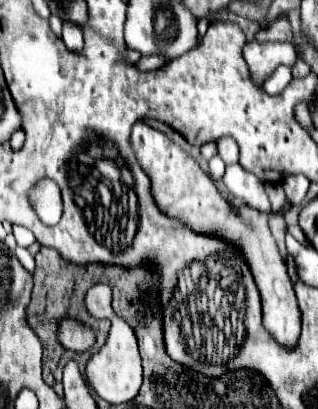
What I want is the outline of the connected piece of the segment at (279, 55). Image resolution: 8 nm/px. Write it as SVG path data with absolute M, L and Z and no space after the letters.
M249 41L243 47L243 59L247 61L249 75L255 81L255 85L263 87L265 79L279 65L293 65L295 63L295 49L289 43Z

